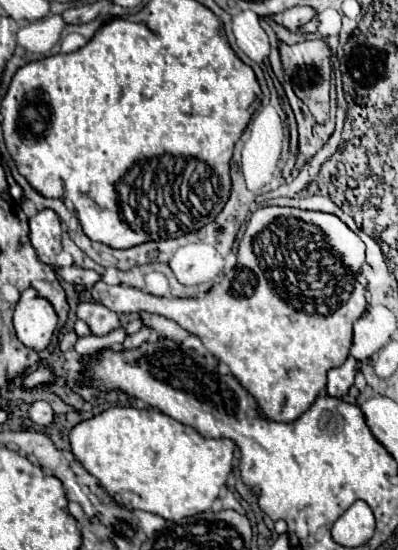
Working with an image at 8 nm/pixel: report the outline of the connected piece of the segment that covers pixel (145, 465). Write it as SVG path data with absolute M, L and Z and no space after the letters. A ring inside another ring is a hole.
M112 407L104 413L78 423L70 431L70 445L74 457L102 483L104 491L118 503L128 505L134 511L148 511L170 521L198 515L208 511L220 497L228 475L232 473L232 461L236 443L230 439L210 439L200 435L194 427L178 423L176 419L148 409Z

